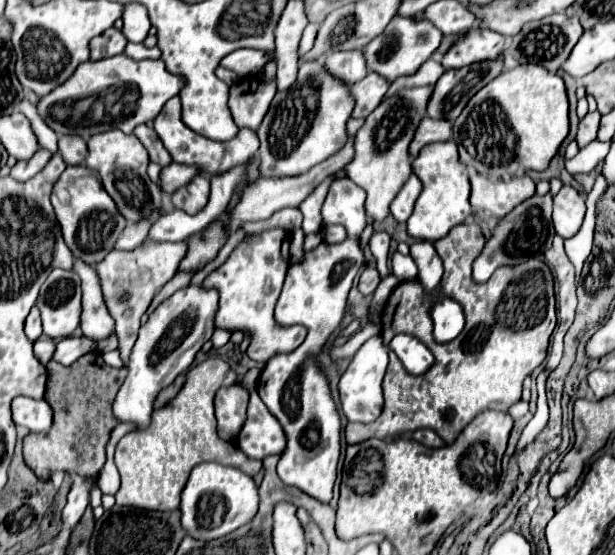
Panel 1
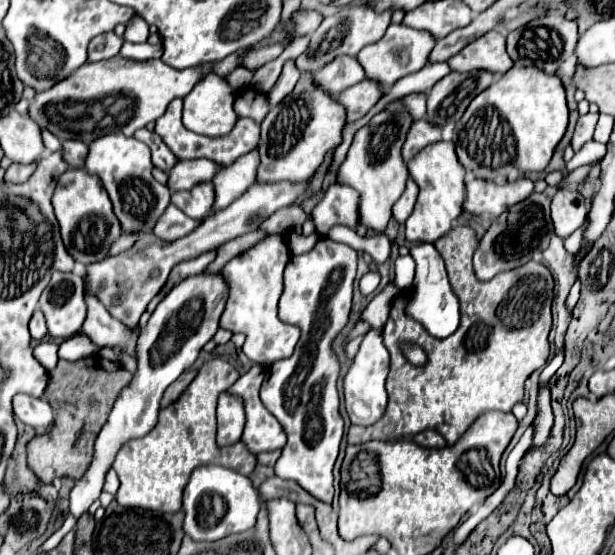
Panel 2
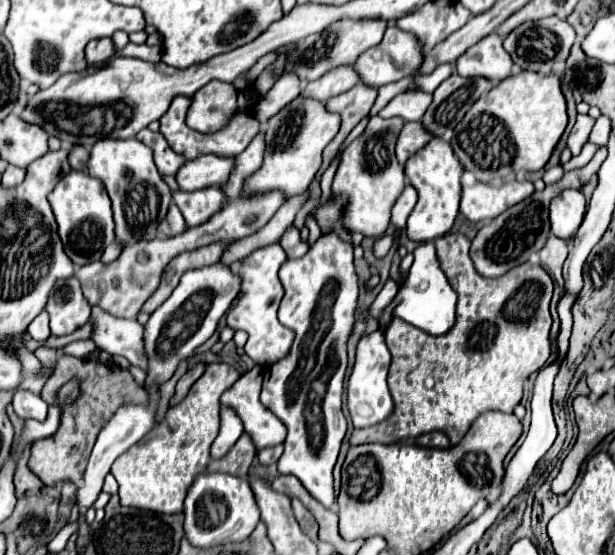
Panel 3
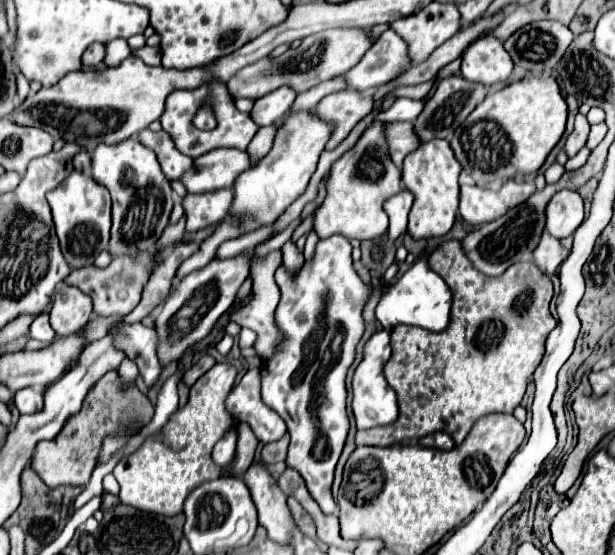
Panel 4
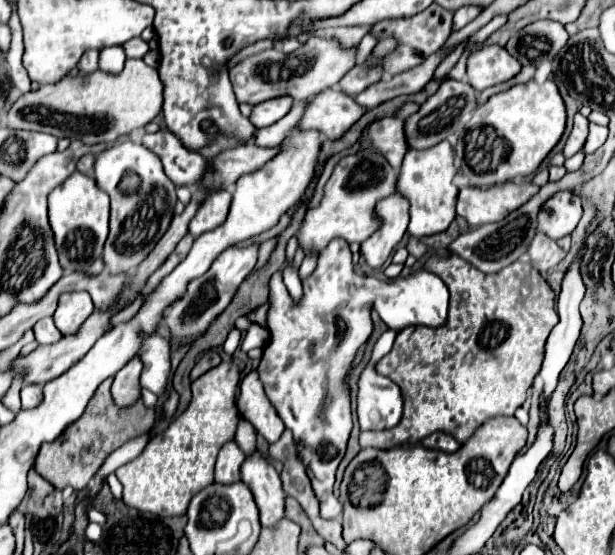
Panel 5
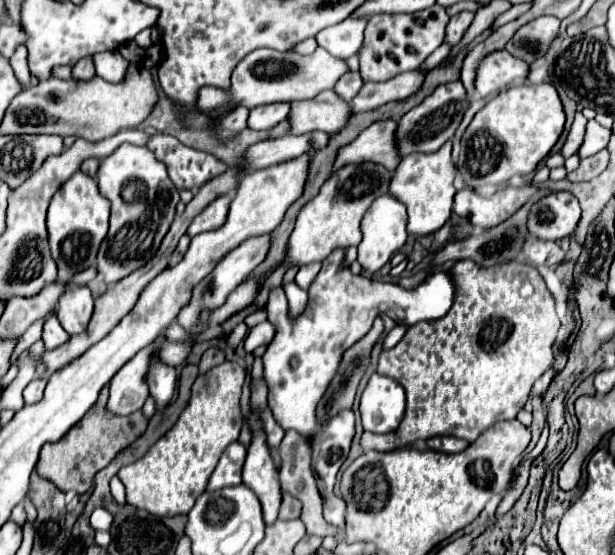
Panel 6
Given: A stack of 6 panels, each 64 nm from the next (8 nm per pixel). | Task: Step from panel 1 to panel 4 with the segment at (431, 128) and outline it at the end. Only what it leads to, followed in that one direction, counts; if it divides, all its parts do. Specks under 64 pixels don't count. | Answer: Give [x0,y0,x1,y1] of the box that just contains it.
[384,122,418,168]

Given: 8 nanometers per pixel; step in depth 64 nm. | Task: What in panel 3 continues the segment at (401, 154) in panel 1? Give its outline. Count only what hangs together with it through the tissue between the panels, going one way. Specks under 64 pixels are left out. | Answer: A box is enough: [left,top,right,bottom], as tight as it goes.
[332,118,404,238]

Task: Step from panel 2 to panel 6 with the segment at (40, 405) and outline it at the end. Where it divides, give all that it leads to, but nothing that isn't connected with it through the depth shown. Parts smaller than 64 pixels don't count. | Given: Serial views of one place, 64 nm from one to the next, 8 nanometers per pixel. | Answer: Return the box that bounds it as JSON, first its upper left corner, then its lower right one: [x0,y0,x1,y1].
[24,378,48,404]

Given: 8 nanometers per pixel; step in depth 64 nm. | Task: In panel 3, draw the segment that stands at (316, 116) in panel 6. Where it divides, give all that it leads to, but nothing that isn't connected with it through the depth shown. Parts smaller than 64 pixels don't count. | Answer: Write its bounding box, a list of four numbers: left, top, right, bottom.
[318,84,376,178]

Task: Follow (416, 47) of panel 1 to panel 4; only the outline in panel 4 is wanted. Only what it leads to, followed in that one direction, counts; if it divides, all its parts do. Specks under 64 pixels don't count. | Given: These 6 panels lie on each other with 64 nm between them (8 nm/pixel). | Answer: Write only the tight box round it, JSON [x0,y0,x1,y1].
[346,30,410,92]

